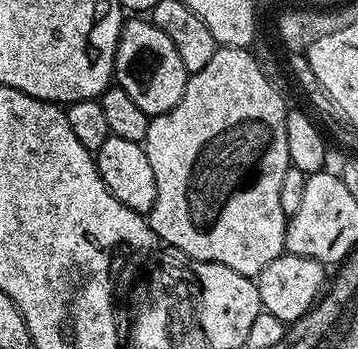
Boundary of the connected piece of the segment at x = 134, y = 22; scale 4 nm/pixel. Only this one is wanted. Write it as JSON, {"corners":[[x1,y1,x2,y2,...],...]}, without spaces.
{"corners":[[130,16,123,21,120,40,116,44,113,81,132,96,140,112,153,116,176,108,180,96,184,96,187,77,176,47,160,28,142,16]]}

